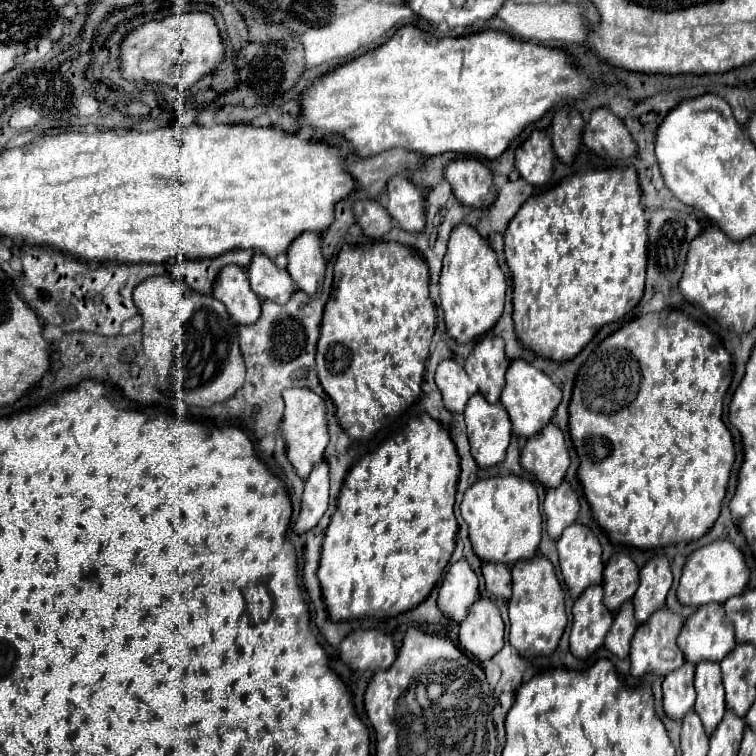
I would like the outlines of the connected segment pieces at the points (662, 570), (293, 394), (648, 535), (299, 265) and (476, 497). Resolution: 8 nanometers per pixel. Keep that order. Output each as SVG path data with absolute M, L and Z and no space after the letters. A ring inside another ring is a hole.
M666 556L650 558L640 570L640 586L632 598L636 620L642 624L646 618L664 606L666 594L672 586L670 562Z
M288 388L282 392L286 410L284 410L284 438L286 438L286 456L294 464L300 478L308 478L312 466L324 460L324 450L328 446L328 422L326 422L326 402L312 390Z
M664 308L662 312L648 312L630 322L626 322L620 330L610 334L596 350L588 356L584 366L580 368L570 400L570 436L580 458L578 478L584 488L584 496L590 502L592 514L600 528L604 528L614 544L630 544L636 548L656 548L678 542L690 542L704 536L716 518L720 516L722 500L726 496L726 486L730 478L730 470L734 464L734 446L732 434L722 422L724 396L732 382L732 356L726 352L716 334L712 334L704 324L690 318L680 308Z
M300 234L288 248L288 274L300 290L314 296L324 282L326 260L320 252L320 236Z
M496 476L474 482L460 504L462 518L468 524L468 534L474 552L484 560L514 564L518 558L532 558L540 544L542 516L538 494L530 480L516 476Z

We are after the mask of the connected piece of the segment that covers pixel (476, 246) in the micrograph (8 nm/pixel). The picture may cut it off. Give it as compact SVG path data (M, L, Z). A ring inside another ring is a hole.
M468 224L454 226L450 240L448 240L448 254L444 256L444 266L440 274L440 304L444 310L448 334L458 342L470 342L486 334L496 324L496 320L502 316L504 298L506 298L506 276L498 266L498 256L492 250L490 242L486 238L480 238L478 230Z

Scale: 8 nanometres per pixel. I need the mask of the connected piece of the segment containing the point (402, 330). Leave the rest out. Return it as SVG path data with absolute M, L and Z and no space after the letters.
M376 242L372 246L344 244L338 252L334 292L324 308L316 368L324 392L334 400L338 422L350 438L368 440L420 396L424 360L436 330L436 308L428 284L428 264L412 246L398 242Z

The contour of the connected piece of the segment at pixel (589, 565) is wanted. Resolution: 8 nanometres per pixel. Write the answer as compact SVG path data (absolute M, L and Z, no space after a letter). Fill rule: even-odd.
M580 522L568 526L558 538L558 554L560 572L574 598L590 584L602 582L602 546L588 526Z

